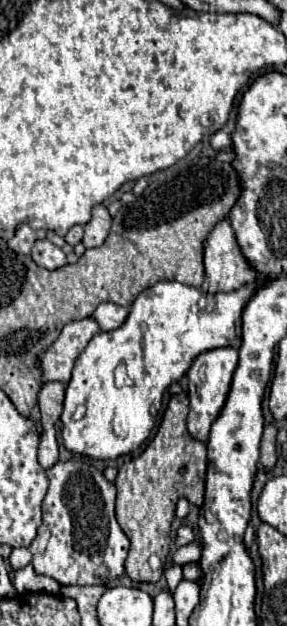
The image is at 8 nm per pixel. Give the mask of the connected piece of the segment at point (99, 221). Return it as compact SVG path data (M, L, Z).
M96 205L92 209L92 219L84 225L84 247L100 247L110 231L110 223L112 223L112 217L106 209L106 205Z

